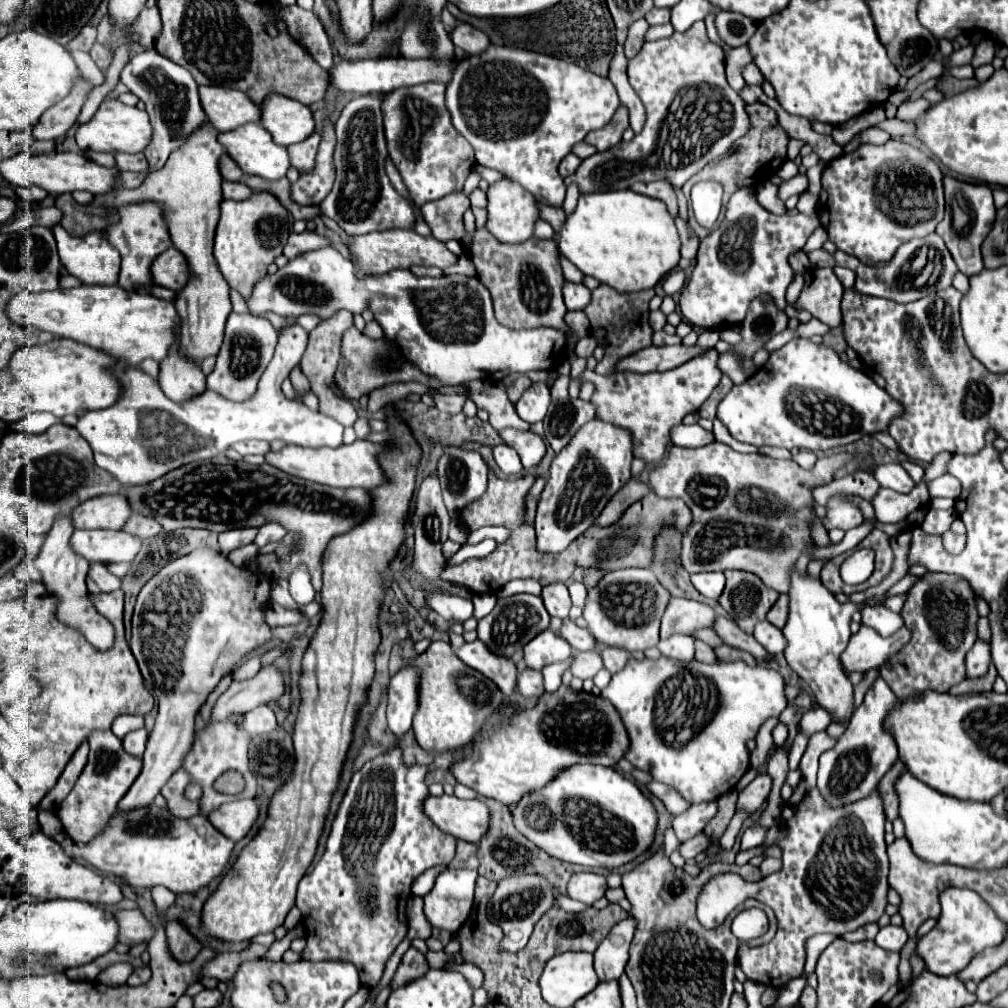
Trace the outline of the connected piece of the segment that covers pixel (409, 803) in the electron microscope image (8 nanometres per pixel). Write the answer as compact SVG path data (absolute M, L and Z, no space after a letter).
M395 746L395 750L387 756L381 756L381 758L373 758L369 760L359 772L353 774L351 778L351 784L347 788L347 794L333 818L333 826L331 826L331 832L327 836L327 846L325 846L325 852L321 856L321 860L313 866L313 872L303 876L303 880L299 882L299 890L297 890L297 906L303 914L303 926L305 926L305 936L307 936L307 946L303 950L303 960L347 960L351 964L355 964L359 968L359 976L361 976L361 984L365 988L373 988L381 976L383 976L383 970L385 970L385 962L387 958L393 954L393 950L399 946L399 942L405 938L407 934L407 920L405 920L405 904L407 904L407 898L411 896L411 884L413 880L423 874L427 868L431 866L437 866L437 864L449 864L455 856L455 848L457 848L457 838L441 832L433 822L429 822L429 816L425 816L425 800L429 796L429 790L427 790L427 784L425 784L425 774L427 770L419 764L405 764L403 762L403 752L399 746Z

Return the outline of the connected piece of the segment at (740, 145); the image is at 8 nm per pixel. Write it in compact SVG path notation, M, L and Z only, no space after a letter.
M747 104L745 106L751 118L751 128L747 132L745 138L741 138L737 142L735 152L717 158L713 162L709 162L701 172L697 172L685 186L683 186L683 194L689 198L689 190L695 182L699 180L717 180L723 184L725 194L731 196L735 190L745 188L745 186L755 186L759 182L767 182L773 174L777 174L777 170L783 166L785 162L785 154L787 154L787 134L781 130L781 126L777 124L777 116L775 112L765 106L765 104Z

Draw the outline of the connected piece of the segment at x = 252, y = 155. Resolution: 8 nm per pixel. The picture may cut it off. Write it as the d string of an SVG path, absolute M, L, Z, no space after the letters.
M245 124L243 128L237 128L237 132L225 132L219 136L229 156L245 174L279 180L285 178L291 168L287 148L275 144L263 126Z

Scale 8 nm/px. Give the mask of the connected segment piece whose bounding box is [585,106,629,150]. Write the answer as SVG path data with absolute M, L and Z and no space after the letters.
M621 106L615 116L611 118L611 122L601 128L601 130L593 130L585 136L585 142L587 144L593 144L597 150L607 150L611 146L615 146L617 142L621 142L621 134L623 130L629 126L629 120L627 120L627 110Z

